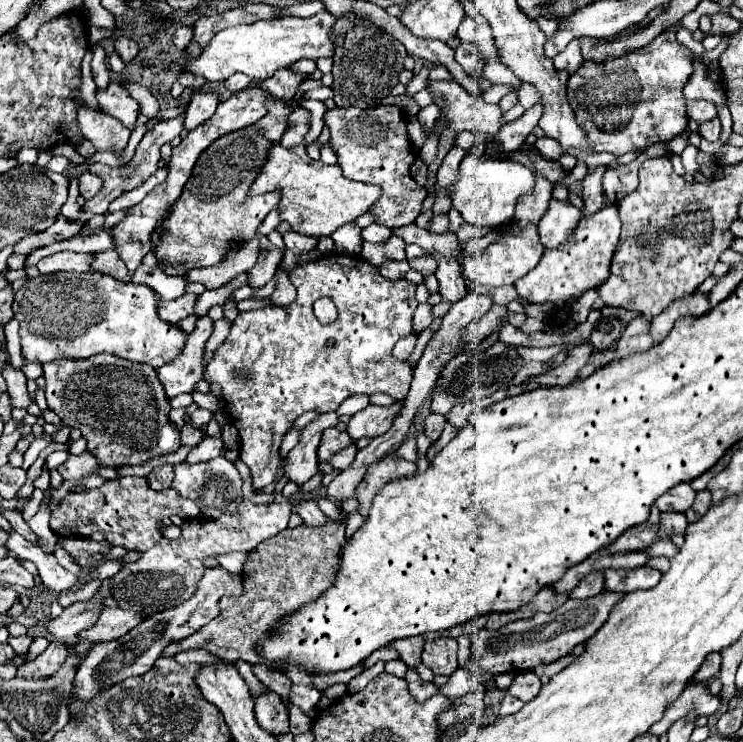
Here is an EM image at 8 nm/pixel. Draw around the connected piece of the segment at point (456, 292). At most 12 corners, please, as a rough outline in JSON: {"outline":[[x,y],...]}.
{"outline":[[432,253],[444,301],[466,295],[458,257]]}

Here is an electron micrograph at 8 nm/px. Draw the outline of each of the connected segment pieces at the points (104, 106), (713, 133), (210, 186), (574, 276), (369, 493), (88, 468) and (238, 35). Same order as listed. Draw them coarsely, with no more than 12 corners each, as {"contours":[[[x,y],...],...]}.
{"contours":[[[122,85],[96,89],[104,113],[134,129],[138,103]],[[718,117],[702,123],[702,133],[710,143],[718,141]],[[248,125],[200,153],[154,249],[168,275],[254,239],[280,193],[248,191],[272,141]],[[614,205],[584,217],[562,249],[514,285],[552,303],[566,323],[572,301],[610,275],[620,237]],[[394,453],[374,463],[360,489],[358,511],[368,509],[378,491],[416,473],[416,463]],[[84,451],[58,467],[68,481],[98,473],[100,459]],[[328,11],[220,31],[184,71],[268,79],[330,57]]]}

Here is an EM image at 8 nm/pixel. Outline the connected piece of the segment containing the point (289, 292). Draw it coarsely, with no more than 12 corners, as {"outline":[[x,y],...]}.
{"outline":[[276,273],[278,287],[270,299],[278,307],[288,307],[296,297],[286,273]]}

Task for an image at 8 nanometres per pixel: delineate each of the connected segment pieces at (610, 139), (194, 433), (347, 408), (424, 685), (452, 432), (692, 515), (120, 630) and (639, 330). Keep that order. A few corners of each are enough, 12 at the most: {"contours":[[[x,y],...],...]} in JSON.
{"contours":[[[668,29],[584,65],[568,101],[616,157],[688,127],[692,51]],[[190,425],[180,429],[182,445],[194,449],[206,437],[200,429]],[[350,395],[336,409],[338,415],[354,415],[370,405],[370,395]],[[414,669],[406,681],[418,701],[440,691],[436,683],[424,681]],[[447,422],[440,438],[426,453],[430,463],[456,436],[457,429]],[[698,491],[694,505],[686,513],[688,523],[706,515],[712,495]],[[106,607],[80,635],[94,643],[132,631],[144,613]],[[648,321],[628,323],[616,343],[616,359],[646,351],[654,345]]]}

